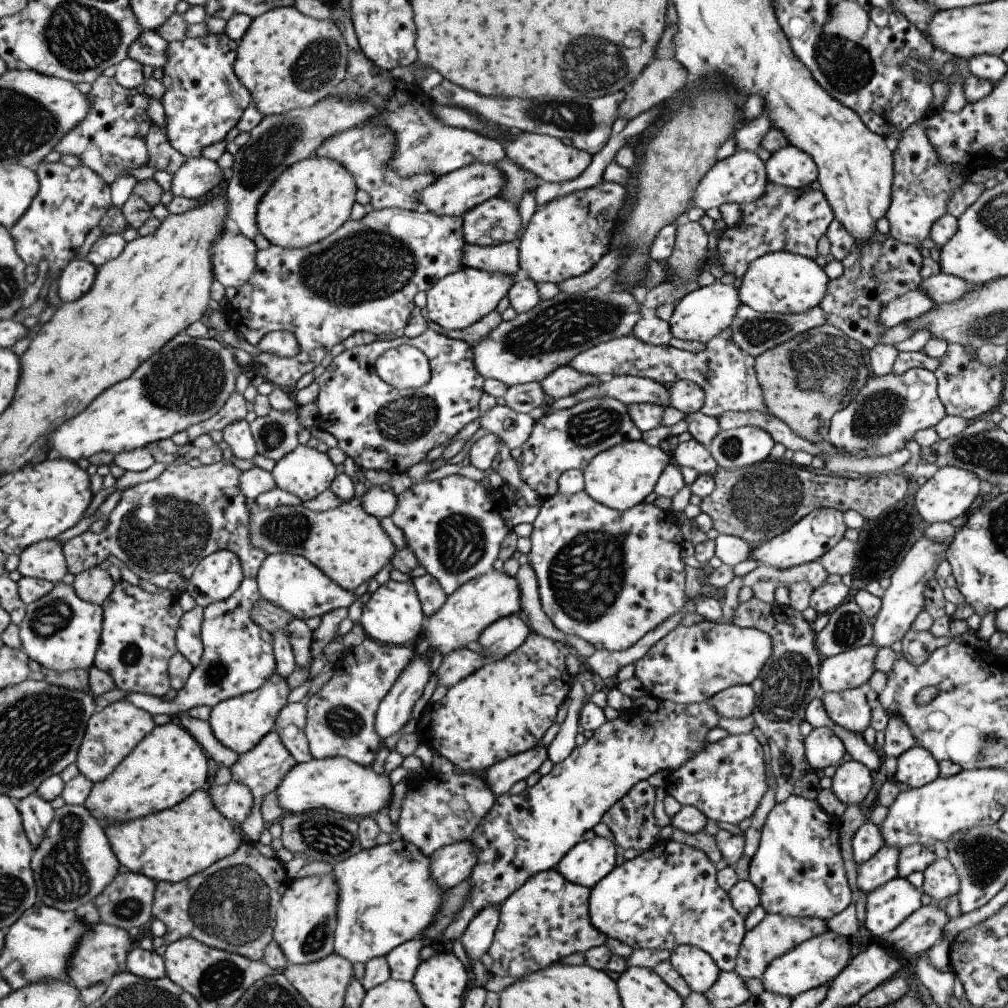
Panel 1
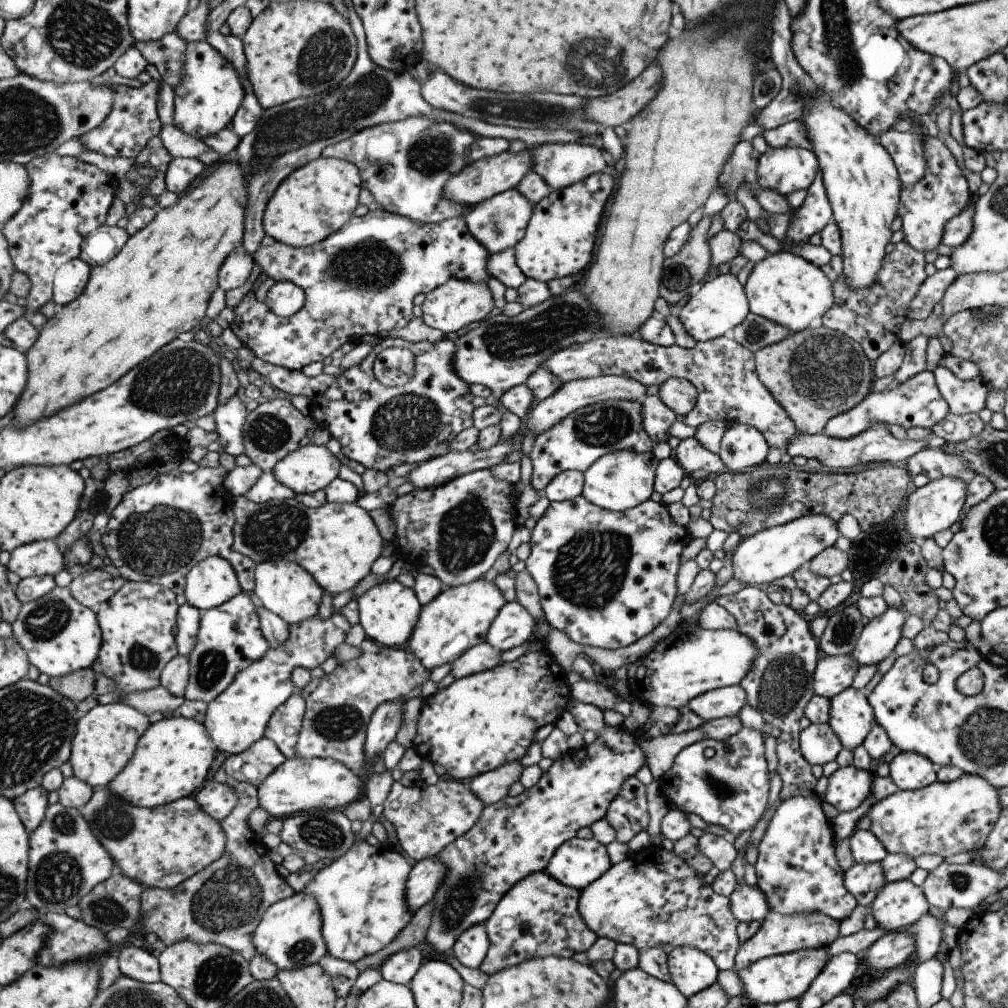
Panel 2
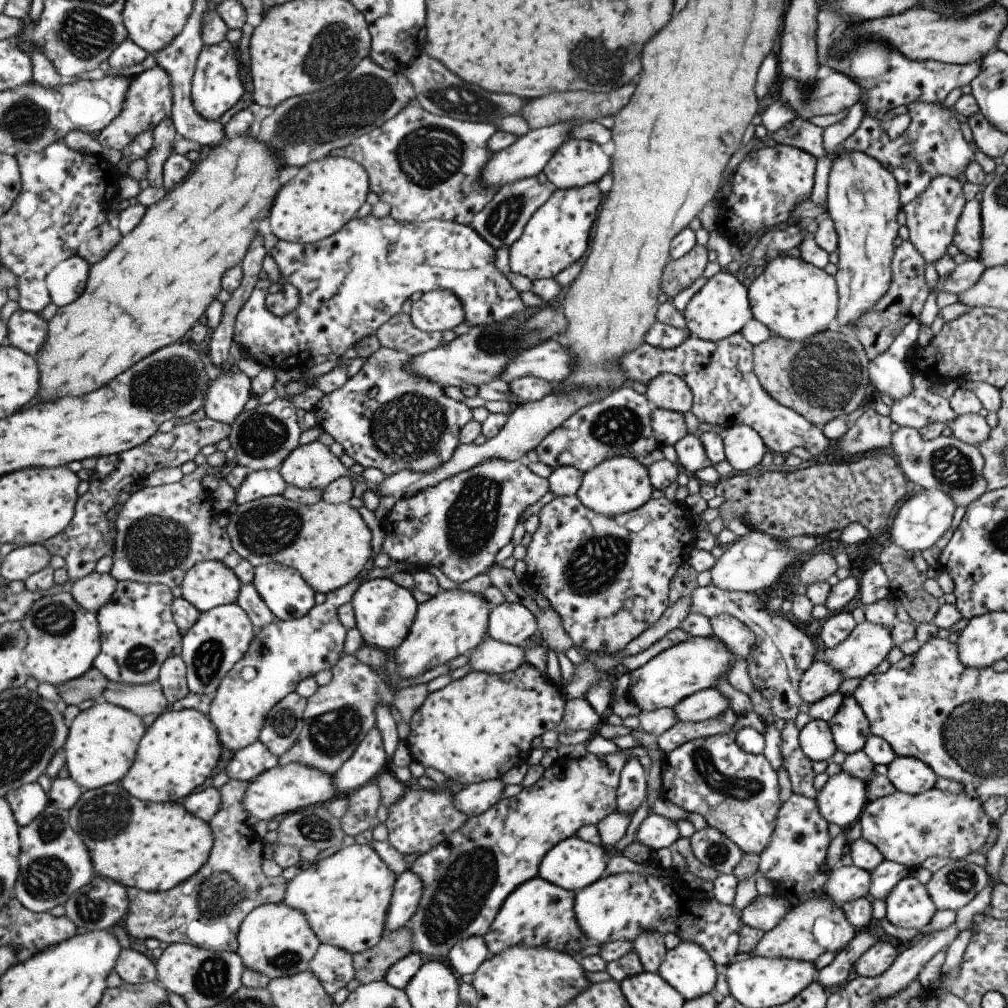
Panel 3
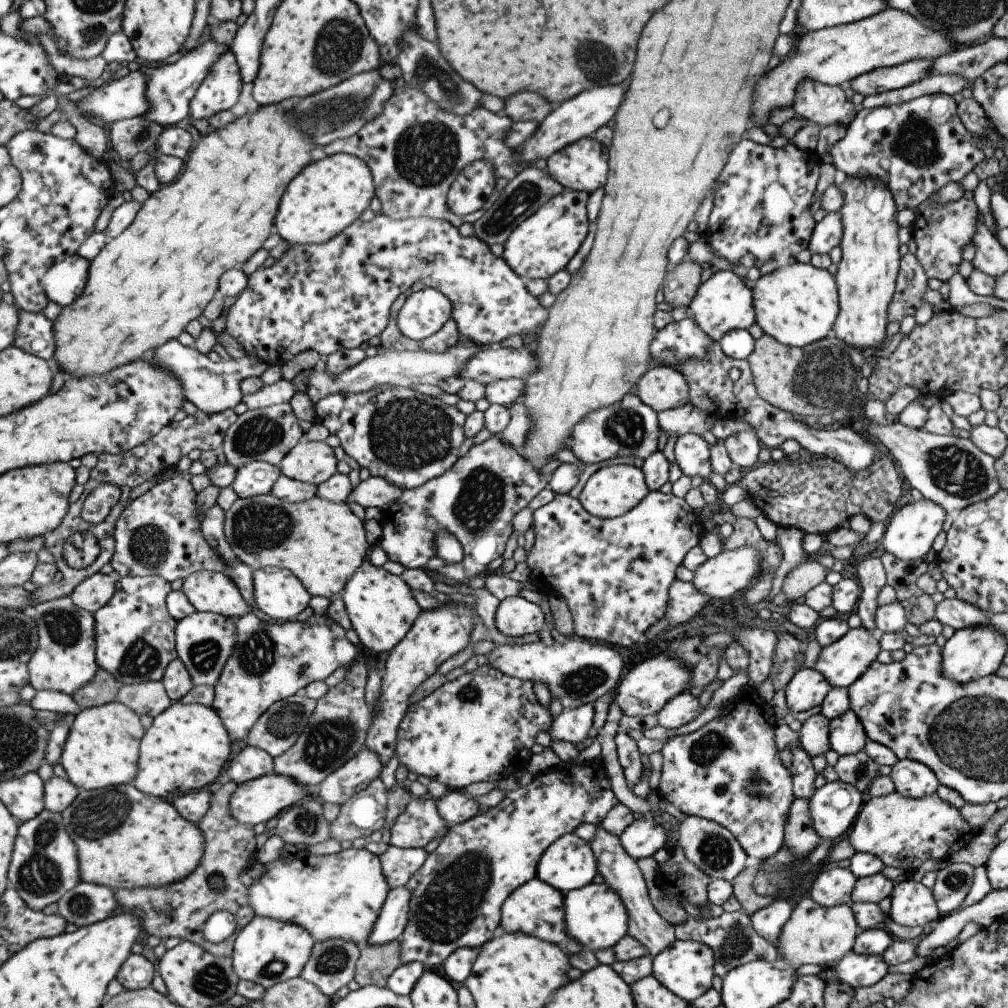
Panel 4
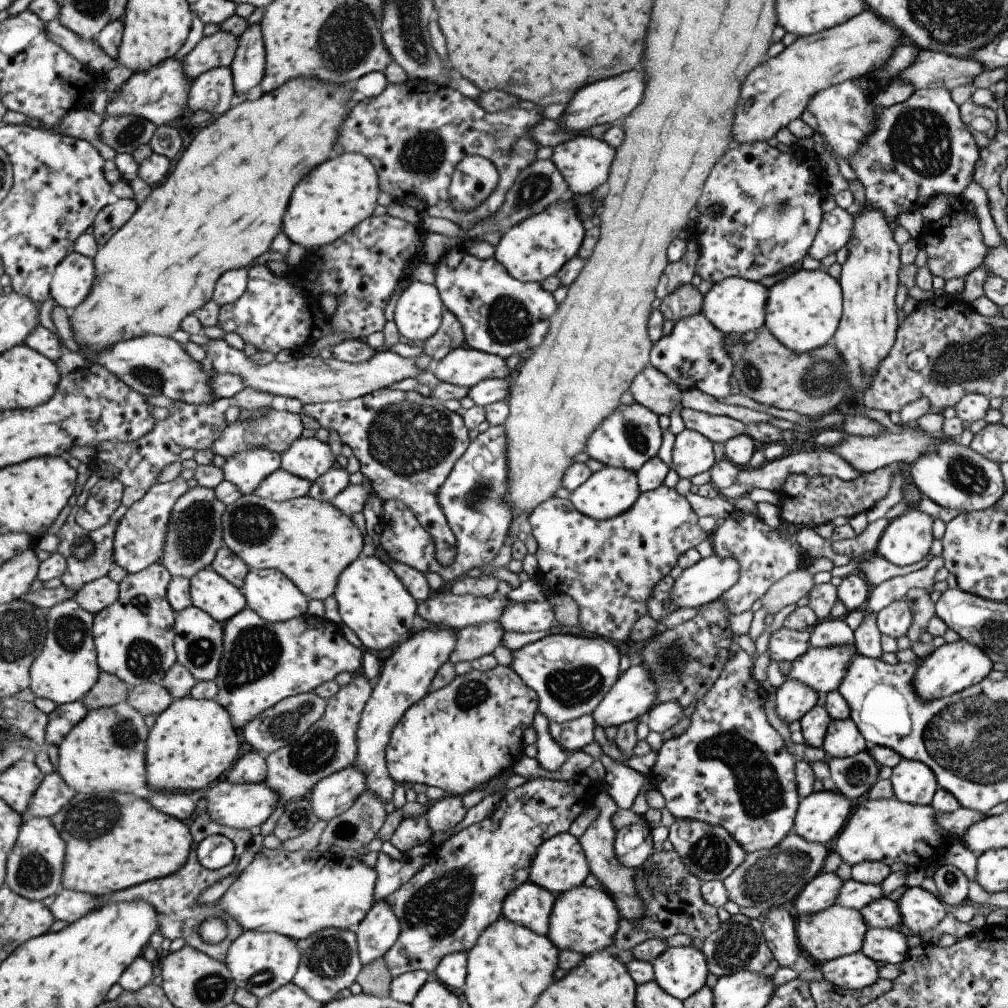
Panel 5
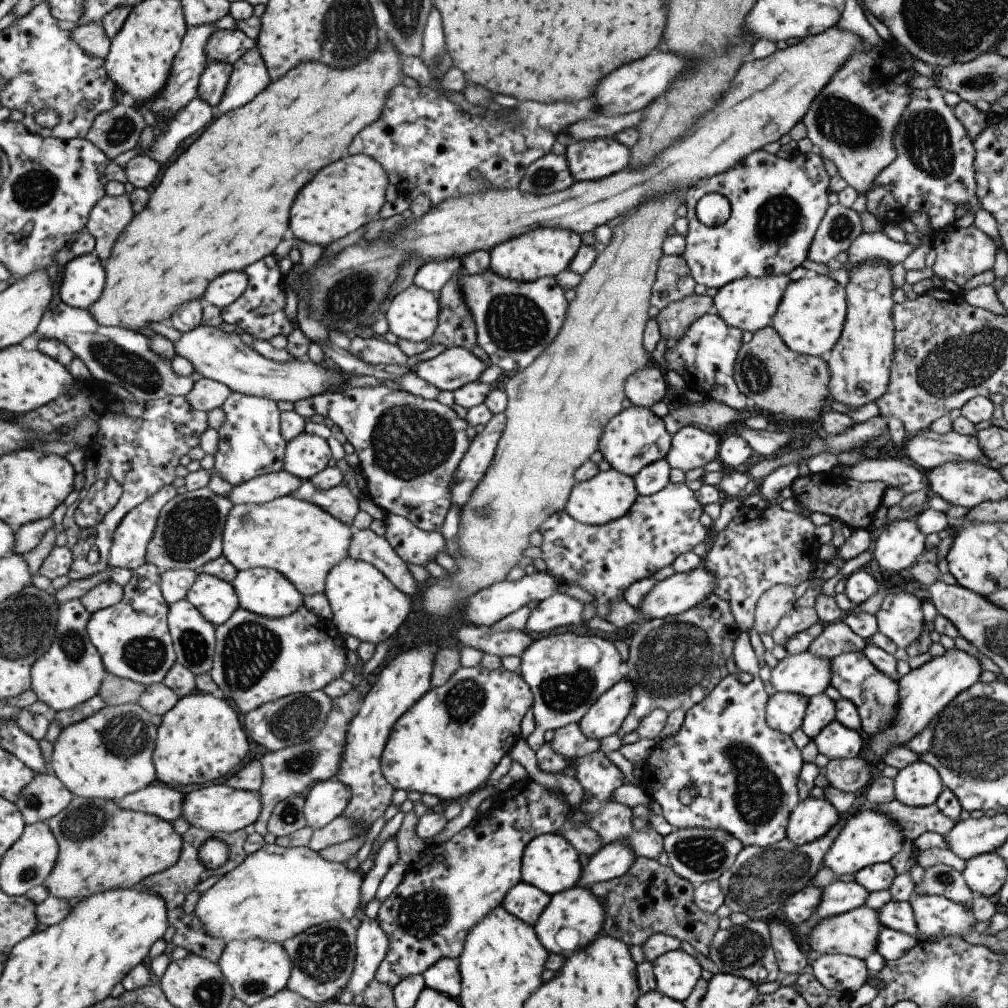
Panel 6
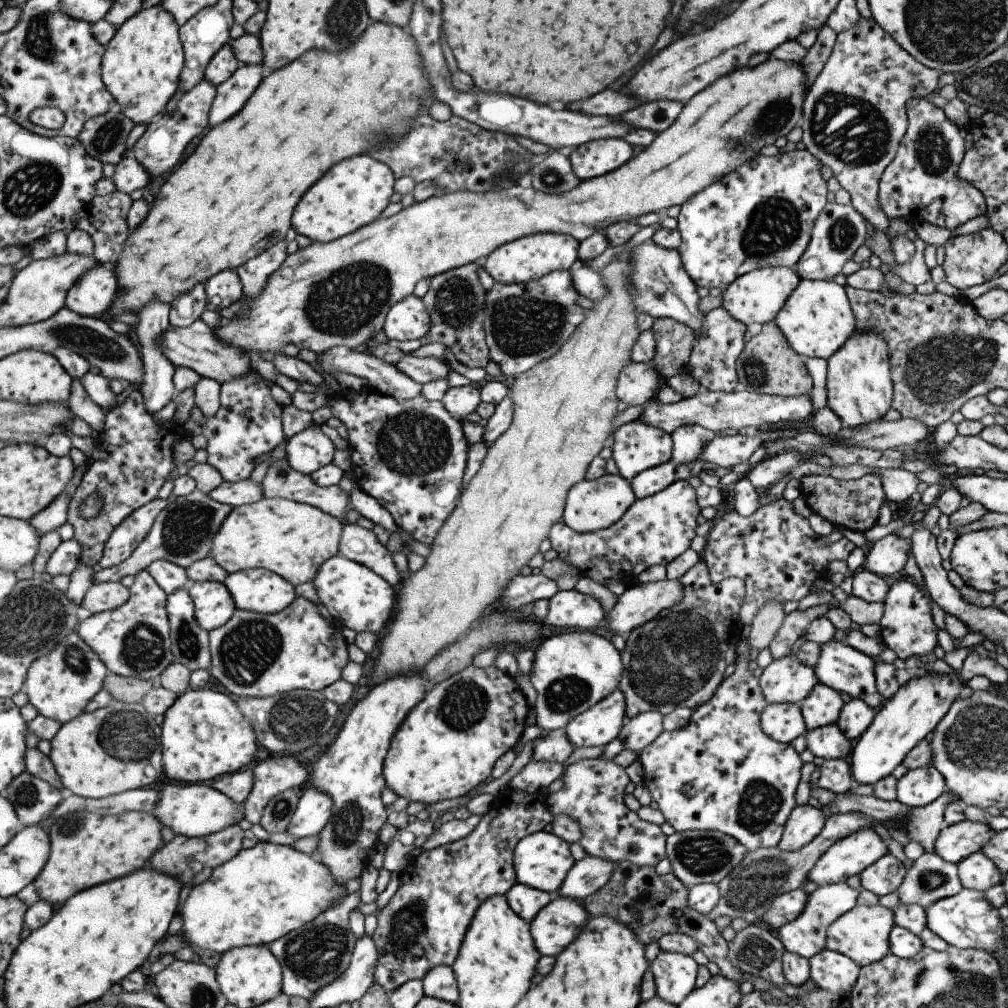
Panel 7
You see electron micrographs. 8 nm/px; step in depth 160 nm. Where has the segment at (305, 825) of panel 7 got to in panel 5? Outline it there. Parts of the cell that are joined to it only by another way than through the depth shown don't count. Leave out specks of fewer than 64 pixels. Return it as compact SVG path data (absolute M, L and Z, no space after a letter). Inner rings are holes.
M351 765L320 780L310 799L320 820L328 821L349 810L367 789L366 774Z

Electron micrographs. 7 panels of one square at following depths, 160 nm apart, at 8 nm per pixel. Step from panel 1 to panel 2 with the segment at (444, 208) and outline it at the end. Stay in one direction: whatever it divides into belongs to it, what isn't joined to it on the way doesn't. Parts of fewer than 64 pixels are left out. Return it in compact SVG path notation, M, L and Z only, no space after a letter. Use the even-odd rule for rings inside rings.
M525 148L518 155L510 153L508 150L501 155L493 155L469 162L457 174L454 174L443 189L444 197L451 202L472 207L481 203L482 200L490 199L507 189L513 189L521 180L521 177L530 168L530 150Z

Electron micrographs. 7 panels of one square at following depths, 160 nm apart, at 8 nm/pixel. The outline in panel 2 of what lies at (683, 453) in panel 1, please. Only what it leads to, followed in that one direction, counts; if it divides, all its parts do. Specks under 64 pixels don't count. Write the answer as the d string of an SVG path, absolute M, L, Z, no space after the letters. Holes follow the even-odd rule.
M693 437L680 440L677 446L671 450L671 455L684 470L686 476L695 470L703 470L709 477L726 472L719 455L703 448Z

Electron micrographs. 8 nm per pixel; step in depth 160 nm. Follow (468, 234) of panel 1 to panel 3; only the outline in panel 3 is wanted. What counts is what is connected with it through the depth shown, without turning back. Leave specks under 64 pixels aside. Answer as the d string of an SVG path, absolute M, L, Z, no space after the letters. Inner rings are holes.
M535 177L503 185L497 188L493 198L473 216L469 225L494 251L503 246L507 248L521 236L529 217L549 198L553 190L550 184L539 185Z

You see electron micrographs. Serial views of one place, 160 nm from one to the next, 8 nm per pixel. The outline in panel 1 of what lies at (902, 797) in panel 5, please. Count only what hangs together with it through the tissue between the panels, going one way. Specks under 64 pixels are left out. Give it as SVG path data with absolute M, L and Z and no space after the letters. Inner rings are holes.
M913 745L896 758L893 780L899 785L919 788L937 777L938 761L919 745Z

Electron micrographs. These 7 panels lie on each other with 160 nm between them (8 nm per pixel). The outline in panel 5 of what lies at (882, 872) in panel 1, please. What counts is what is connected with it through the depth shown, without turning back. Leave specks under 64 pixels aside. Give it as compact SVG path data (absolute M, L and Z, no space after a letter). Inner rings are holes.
M820 871L794 899L794 908L798 915L811 916L830 908L839 894L841 881L834 872Z

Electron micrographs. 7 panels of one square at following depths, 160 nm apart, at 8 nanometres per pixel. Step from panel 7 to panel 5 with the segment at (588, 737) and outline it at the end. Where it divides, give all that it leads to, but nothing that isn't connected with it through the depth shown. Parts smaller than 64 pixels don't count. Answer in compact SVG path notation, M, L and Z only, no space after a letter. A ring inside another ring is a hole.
M643 666L627 668L590 713L593 726L617 728L633 718L645 717L655 705L655 688Z

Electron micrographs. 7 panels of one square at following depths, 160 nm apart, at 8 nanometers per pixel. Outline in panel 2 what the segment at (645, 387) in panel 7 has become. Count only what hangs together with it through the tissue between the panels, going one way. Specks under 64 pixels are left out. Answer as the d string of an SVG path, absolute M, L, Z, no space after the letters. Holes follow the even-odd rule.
M671 377L658 385L656 396L675 414L686 415L694 407L696 388L688 380Z

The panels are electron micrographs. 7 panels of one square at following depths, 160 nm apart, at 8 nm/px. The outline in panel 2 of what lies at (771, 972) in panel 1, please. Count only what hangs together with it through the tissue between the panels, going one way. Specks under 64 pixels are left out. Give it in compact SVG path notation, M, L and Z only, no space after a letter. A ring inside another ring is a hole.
M826 947L803 949L782 955L762 958L742 971L736 971L743 982L743 995L756 1006L799 998L810 987L811 981L830 959Z

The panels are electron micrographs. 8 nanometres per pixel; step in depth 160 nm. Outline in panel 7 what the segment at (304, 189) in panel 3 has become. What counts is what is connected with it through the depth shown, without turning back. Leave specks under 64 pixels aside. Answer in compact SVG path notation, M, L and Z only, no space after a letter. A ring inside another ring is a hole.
M367 153L343 160L303 196L295 210L292 228L313 242L330 243L371 224L385 212L395 194L394 169Z

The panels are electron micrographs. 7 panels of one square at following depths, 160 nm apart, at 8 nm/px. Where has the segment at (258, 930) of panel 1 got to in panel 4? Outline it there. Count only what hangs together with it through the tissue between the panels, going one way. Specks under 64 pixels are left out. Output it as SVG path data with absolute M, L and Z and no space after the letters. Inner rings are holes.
M229 780L214 793L210 811L198 824L206 836L206 854L202 863L185 880L167 887L122 888L116 897L125 910L131 910L143 922L144 936L158 936L162 941L167 938L180 938L201 945L207 952L218 957L232 957L234 944L239 930L255 918L254 906L250 903L249 886L241 882L243 870L257 862L258 836L252 824L242 823L231 812L231 799L239 784ZM227 911L236 918L235 932L223 942L215 944L206 940L204 926L207 919L216 912Z

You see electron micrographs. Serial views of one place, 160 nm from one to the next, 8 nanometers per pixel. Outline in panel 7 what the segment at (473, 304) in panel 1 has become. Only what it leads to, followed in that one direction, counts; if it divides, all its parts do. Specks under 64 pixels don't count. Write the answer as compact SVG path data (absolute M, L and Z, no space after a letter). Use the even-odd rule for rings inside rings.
M413 293L389 309L384 332L389 340L421 340L432 324L424 298Z

